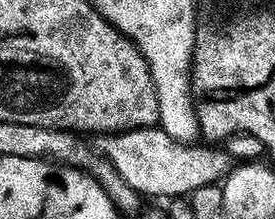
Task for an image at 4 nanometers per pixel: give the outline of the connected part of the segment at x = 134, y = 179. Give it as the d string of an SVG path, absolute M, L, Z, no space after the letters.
M153 126L151 128L137 128L137 129L129 129L127 132L121 132L121 133L113 133L113 134L102 134L101 136L98 136L96 138L97 143L95 142L96 150L102 155L102 158L108 161L114 167L114 169L119 173L119 175L122 177L122 179L129 185L129 187L133 188L135 192L139 193L143 197L165 197L164 199L177 199L180 197L188 196L189 192L195 191L205 185L209 185L214 182L216 184L217 182L220 182L226 174L229 173L230 169L233 166L233 159L228 155L226 150L223 150L219 147L214 147L211 145L207 145L202 147L200 144L194 143L194 144L181 144L169 137L167 133L163 129L161 129L159 126Z

